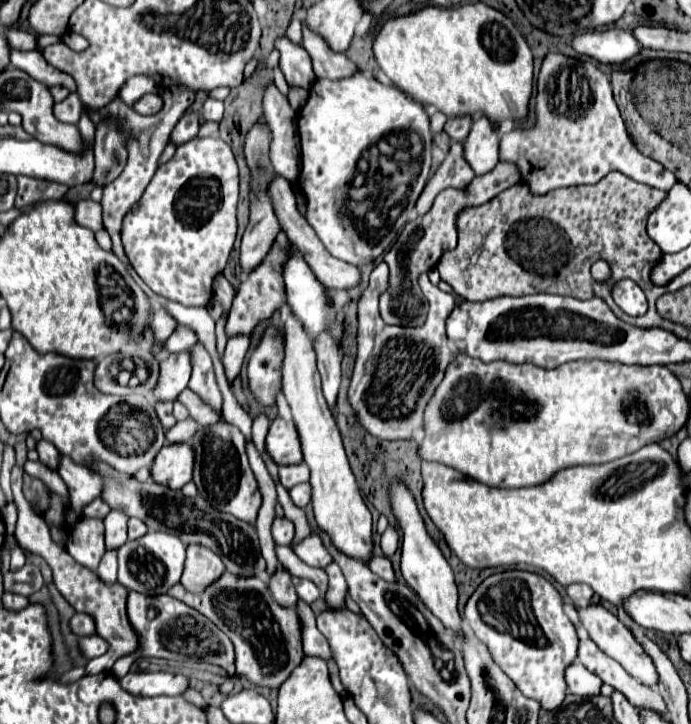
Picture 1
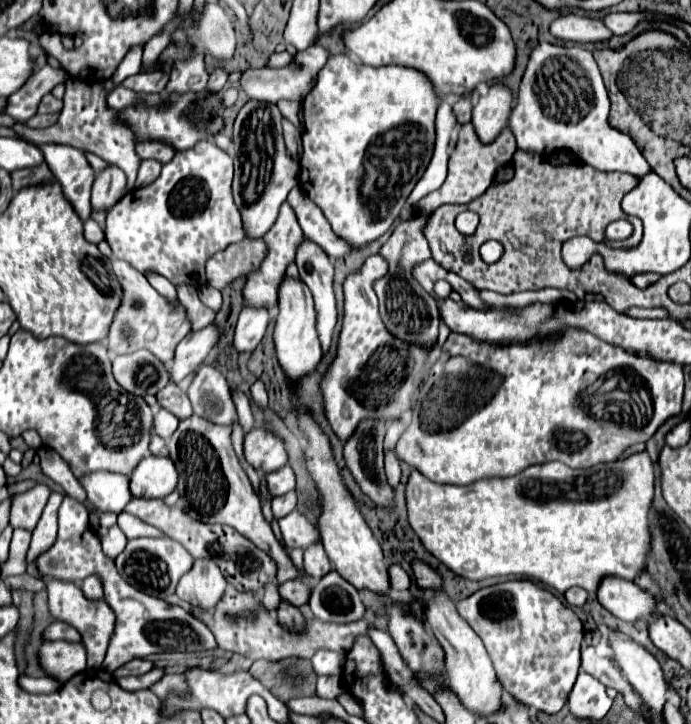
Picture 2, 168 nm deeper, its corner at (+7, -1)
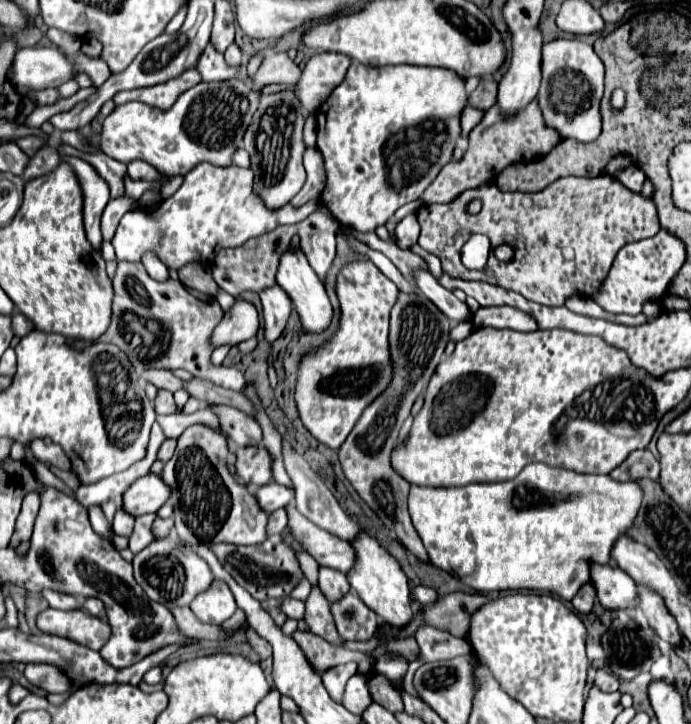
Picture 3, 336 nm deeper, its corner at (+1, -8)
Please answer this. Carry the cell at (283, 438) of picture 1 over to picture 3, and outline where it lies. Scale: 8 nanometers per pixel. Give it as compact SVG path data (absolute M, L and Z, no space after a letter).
M242 447L236 451L236 475L248 485L272 481L272 459L264 447Z

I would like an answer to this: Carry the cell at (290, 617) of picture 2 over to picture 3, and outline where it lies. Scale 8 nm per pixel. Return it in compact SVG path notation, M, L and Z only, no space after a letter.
M296 631L294 633L294 641L300 645L300 649L304 651L304 655L308 657L310 665L316 669L316 673L324 673L336 665L342 665L342 663L348 663L348 661L358 661L360 665L360 673L368 673L374 659L366 657L364 653L360 651L350 651L350 649L344 649L344 647L336 647L328 641L324 641L322 637L316 637L314 633L310 631Z

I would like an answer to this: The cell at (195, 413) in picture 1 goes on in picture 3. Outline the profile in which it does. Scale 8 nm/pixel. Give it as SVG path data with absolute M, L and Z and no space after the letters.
M158 389L158 395L154 399L154 409L158 415L170 415L176 413L176 405L172 399L172 393L166 389Z

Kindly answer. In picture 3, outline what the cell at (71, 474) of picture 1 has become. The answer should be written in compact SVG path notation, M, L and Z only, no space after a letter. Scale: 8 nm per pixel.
M122 507L116 511L116 517L112 521L114 533L122 535L122 537L130 537L132 529L134 529L134 517L130 517L126 511L122 511Z

